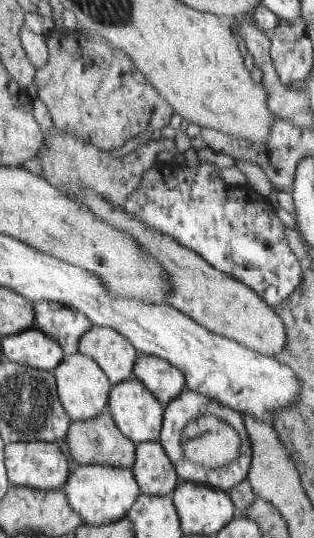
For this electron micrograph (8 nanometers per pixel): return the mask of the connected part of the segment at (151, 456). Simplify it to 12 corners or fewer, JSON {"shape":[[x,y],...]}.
{"shape":[[158,441],[137,445],[132,468],[144,494],[171,496],[181,482]]}

